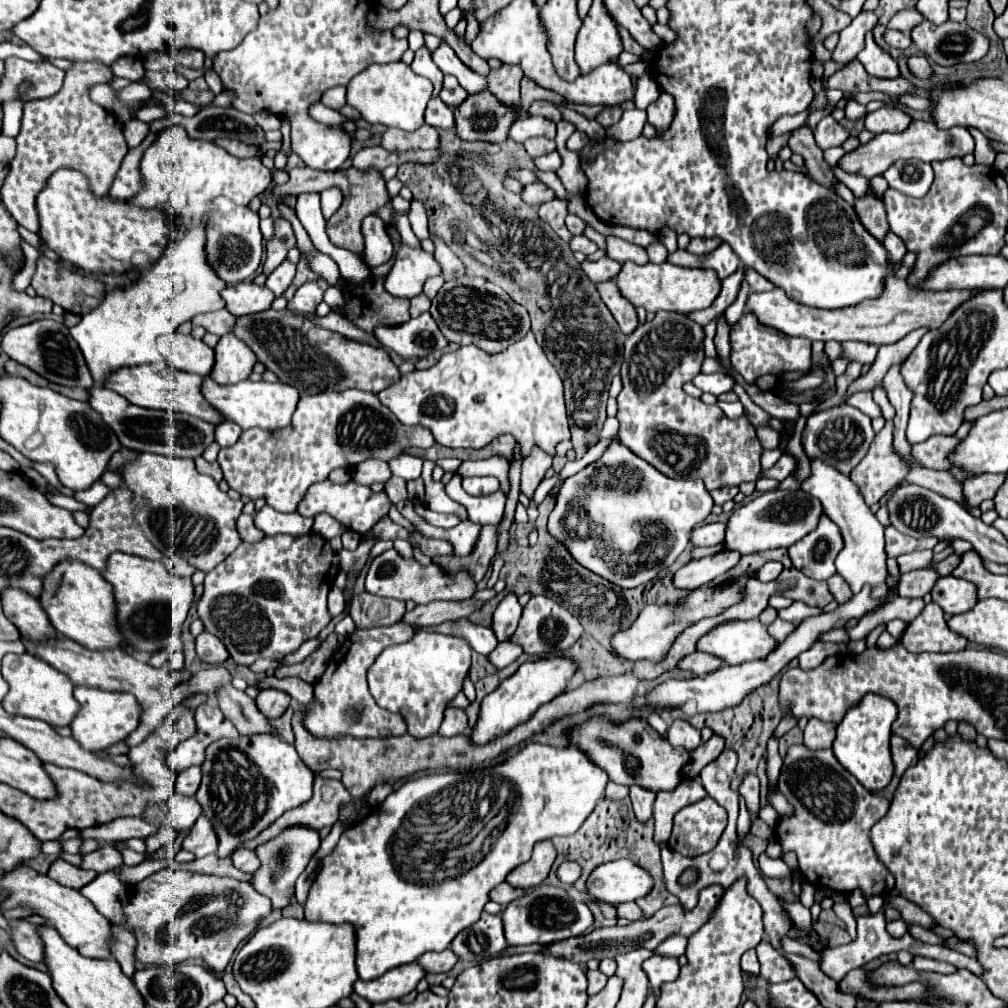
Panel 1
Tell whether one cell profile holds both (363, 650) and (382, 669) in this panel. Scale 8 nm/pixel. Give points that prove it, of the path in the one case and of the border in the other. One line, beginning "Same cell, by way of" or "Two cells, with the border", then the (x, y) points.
Two cells, with the border (388, 709), (381, 708), (376, 703), (374, 697), (372, 697), (367, 674), (373, 662), (376, 662), (376, 659), (386, 647), (410, 641)

